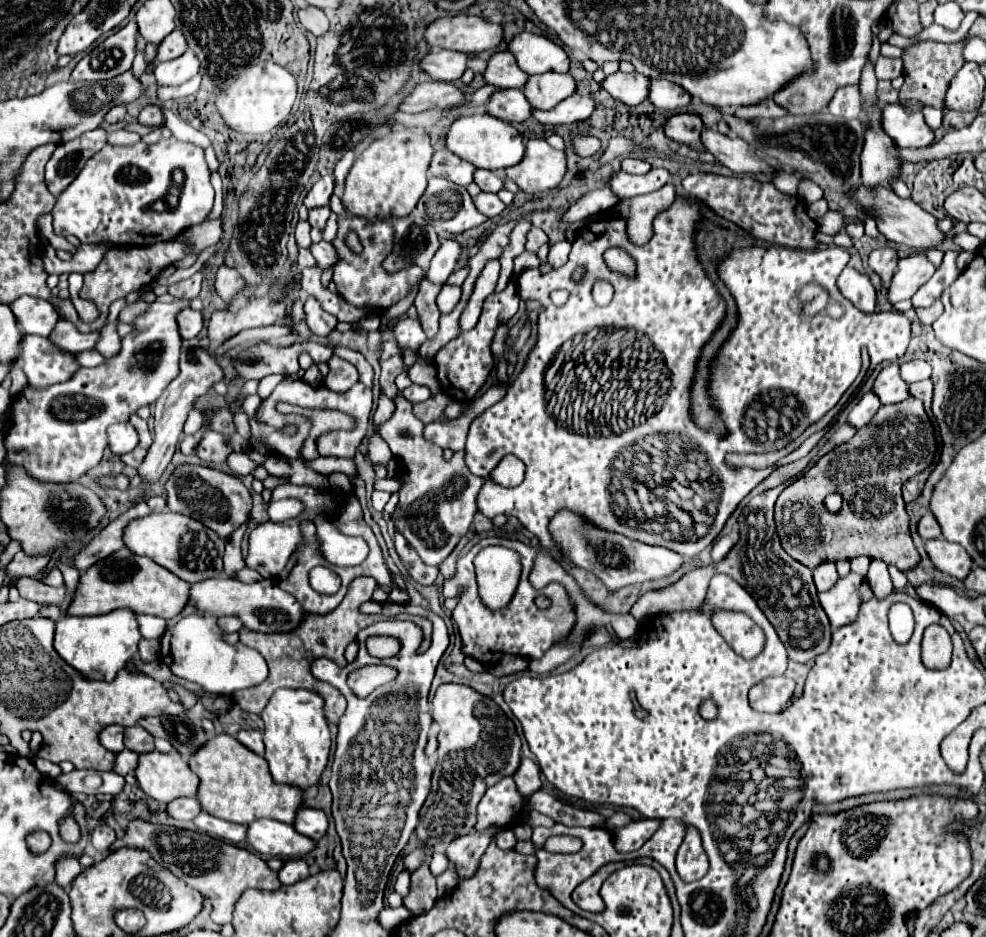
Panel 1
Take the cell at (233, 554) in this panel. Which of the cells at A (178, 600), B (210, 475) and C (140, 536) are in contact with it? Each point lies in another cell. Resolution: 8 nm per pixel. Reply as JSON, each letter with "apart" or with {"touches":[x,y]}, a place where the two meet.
{"A":"apart","B":{"touches":[238,527]},"C":{"touches":[223,556]}}

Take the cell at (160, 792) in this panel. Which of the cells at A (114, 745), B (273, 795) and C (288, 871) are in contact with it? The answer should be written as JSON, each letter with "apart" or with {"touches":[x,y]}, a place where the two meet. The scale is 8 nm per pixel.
{"A":"apart","B":{"touches":[194,774]},"C":"apart"}

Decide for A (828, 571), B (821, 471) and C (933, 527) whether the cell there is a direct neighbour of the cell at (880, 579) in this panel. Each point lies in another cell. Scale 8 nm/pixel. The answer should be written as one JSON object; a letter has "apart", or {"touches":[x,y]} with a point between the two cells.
{"A":"apart","B":{"touches":[880,560]},"C":"apart"}

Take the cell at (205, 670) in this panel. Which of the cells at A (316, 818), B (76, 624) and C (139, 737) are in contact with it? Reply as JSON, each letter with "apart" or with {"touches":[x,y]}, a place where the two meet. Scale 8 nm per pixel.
{"A":"apart","B":{"touches":[183,678]},"C":"apart"}

